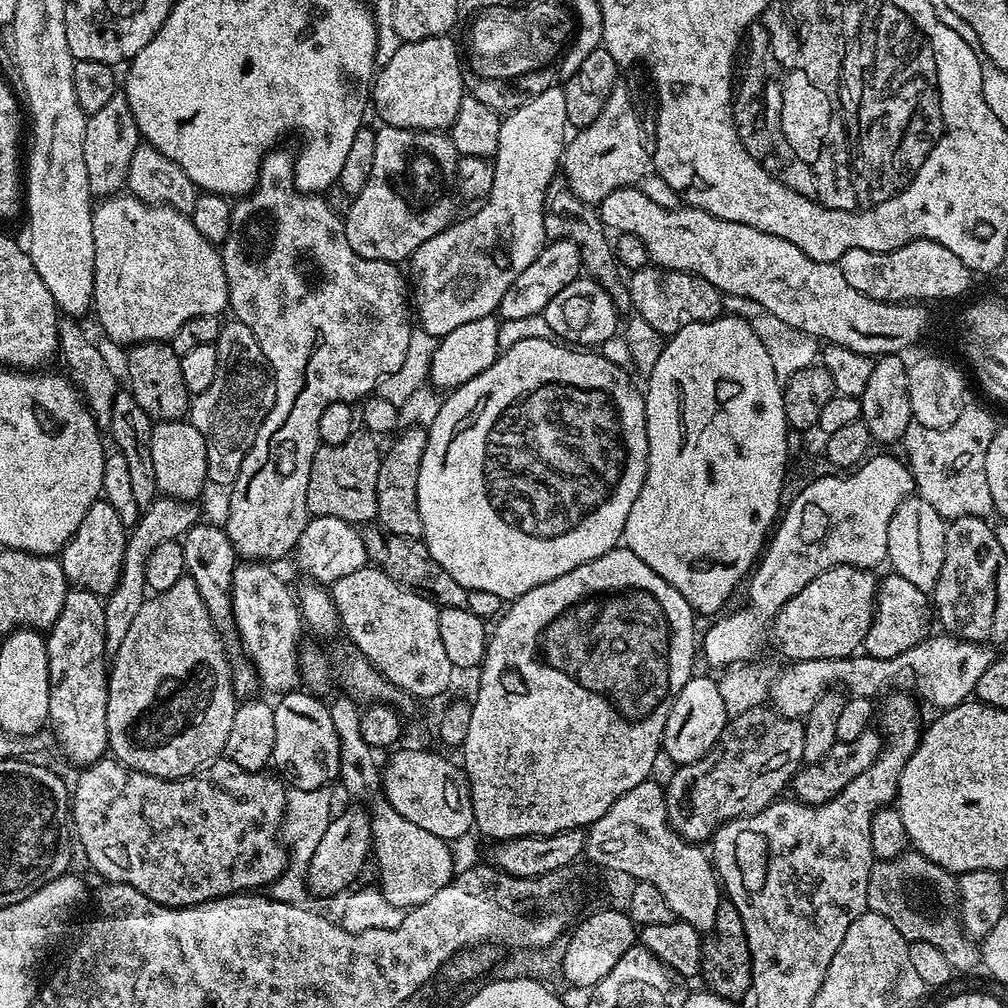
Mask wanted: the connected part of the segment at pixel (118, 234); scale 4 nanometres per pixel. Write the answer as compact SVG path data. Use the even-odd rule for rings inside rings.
M117 194L101 199L92 209L92 233L94 234L94 290L92 291L92 308L96 312L96 320L100 323L100 328L116 344L131 346L145 342L168 342L190 318L198 314L214 314L220 316L221 313L229 307L228 303L228 279L224 273L224 262L217 245L202 238L198 234L196 227L192 225L191 219L187 215L180 213L181 209L176 206L166 204L147 204L146 201L140 200L137 196L131 194Z

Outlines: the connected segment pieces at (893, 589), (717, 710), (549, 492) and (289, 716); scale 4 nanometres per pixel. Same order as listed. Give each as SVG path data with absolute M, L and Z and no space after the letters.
M897 574L881 579L876 594L876 611L862 648L865 653L879 660L893 660L898 654L910 650L929 635L930 596L914 586L914 582Z
M692 675L686 686L682 686L682 690L674 698L672 709L666 718L662 741L663 755L668 755L676 766L701 760L724 733L724 727L728 725L729 719L726 706L722 706L719 683L708 676Z
M526 338L516 345L503 349L497 355L494 363L486 370L482 370L482 374L470 378L470 382L461 384L459 388L451 389L445 395L448 397L445 398L444 405L437 410L436 417L432 420L432 425L427 425L428 441L426 442L426 450L422 454L422 466L418 470L418 506L416 507L418 514L422 518L422 530L424 531L422 543L430 550L434 562L438 562L438 566L442 566L442 570L446 570L446 574L450 574L450 578L454 578L454 582L458 582L465 590L490 590L490 594L498 594L501 601L511 602L517 596L526 594L530 590L534 590L546 582L550 582L554 578L558 578L562 574L566 574L570 570L574 570L578 566L582 566L586 562L606 554L610 549L617 547L621 543L624 527L626 526L626 518L630 518L630 508L634 506L634 502L642 490L644 479L646 478L646 470L648 469L648 435L646 434L644 398L641 389L638 390L632 385L631 378L614 361L607 360L604 356L595 356L592 352L595 351L573 350L555 339Z
M293 690L285 692L279 697L280 701L274 704L274 750L272 751L271 763L276 764L280 772L285 772L288 776L296 779L297 785L307 789L323 789L327 780L332 780L340 772L340 739L336 737L334 722L329 705L323 704L320 700L315 700L313 693L308 690Z

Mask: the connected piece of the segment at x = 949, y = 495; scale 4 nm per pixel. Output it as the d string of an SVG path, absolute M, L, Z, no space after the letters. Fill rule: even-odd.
M968 406L961 412L960 418L948 428L927 428L913 422L904 432L902 445L904 444L905 450L908 451L906 463L912 473L915 491L923 500L930 502L930 506L934 506L934 510L938 510L938 514L944 517L945 521L954 521L959 516L987 517L993 511L984 459L990 442L996 437L996 429L997 425L992 424L986 409Z

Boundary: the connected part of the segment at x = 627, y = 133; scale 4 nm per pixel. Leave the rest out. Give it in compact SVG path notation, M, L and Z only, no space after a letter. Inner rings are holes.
M618 82L606 98L606 106L602 106L602 114L590 122L590 126L579 129L576 137L567 141L562 157L562 176L568 181L568 189L573 192L583 204L598 206L610 194L619 188L636 186L644 173L650 168L650 152L644 149L644 140L640 137L640 120L636 117L636 108L632 105L632 96L624 82Z

